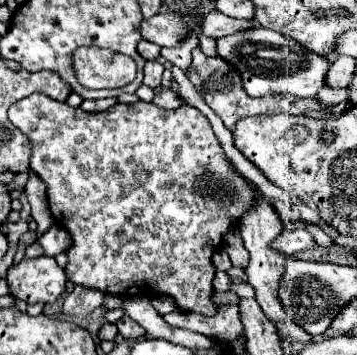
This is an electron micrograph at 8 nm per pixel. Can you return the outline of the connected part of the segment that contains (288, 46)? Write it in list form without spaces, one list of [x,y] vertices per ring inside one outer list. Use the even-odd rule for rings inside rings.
[[[253,26],[253,30],[241,30],[241,34],[217,38],[217,56],[239,70],[243,90],[253,98],[263,98],[265,94],[293,94],[297,98],[311,98],[325,84],[325,74],[331,66],[329,60],[299,46],[293,38],[263,26]],[[253,58],[265,60],[265,66],[251,68],[249,64]]]

